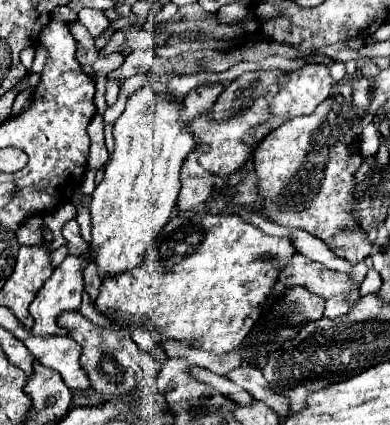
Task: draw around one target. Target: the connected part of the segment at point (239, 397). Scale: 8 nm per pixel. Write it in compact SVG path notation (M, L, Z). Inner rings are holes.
M194 366L194 376L202 378L202 382L214 386L223 395L236 400L238 404L256 404L256 400L244 388L235 384L226 376L217 375L210 370L206 370L206 368L198 368L198 366Z

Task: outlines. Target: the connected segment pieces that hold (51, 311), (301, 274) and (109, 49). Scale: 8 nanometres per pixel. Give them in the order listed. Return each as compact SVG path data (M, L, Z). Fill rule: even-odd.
M88 246L88 252L86 254L80 254L80 256L74 256L74 254L68 254L66 260L54 270L54 274L46 280L46 284L40 288L40 292L36 294L34 302L30 304L30 314L34 316L34 326L32 326L32 332L36 336L50 336L50 334L64 334L64 328L60 328L56 324L56 318L60 316L60 312L64 310L78 310L80 308L80 302L82 302L82 292L84 292L84 278L82 278L82 272L88 264L94 262L94 248Z
M302 254L294 256L290 264L284 266L278 280L284 286L304 286L326 300L334 296L346 296L350 304L356 304L360 300L360 292L352 288L354 282L348 274L328 270L326 266L312 262Z
M121 30L116 32L111 39L109 40L108 44L99 51L99 54L101 56L106 56L111 53L119 52L120 49L125 45L126 43L126 31Z

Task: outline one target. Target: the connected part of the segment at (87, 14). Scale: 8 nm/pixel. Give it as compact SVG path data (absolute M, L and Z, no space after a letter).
M82 8L78 12L78 20L82 20L82 24L86 24L88 32L96 38L100 36L108 26L110 26L110 20L108 16L104 14L104 10L96 10L96 8Z

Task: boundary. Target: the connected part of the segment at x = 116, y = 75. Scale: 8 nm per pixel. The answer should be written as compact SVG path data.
M148 48L148 50L132 50L132 52L126 56L124 64L122 64L120 68L112 70L112 72L108 74L108 78L110 78L110 80L116 80L116 82L124 82L126 78L130 78L130 76L134 76L134 74L144 74L144 72L148 72L148 70L152 68L154 58L156 58L156 52L150 50L150 48Z

